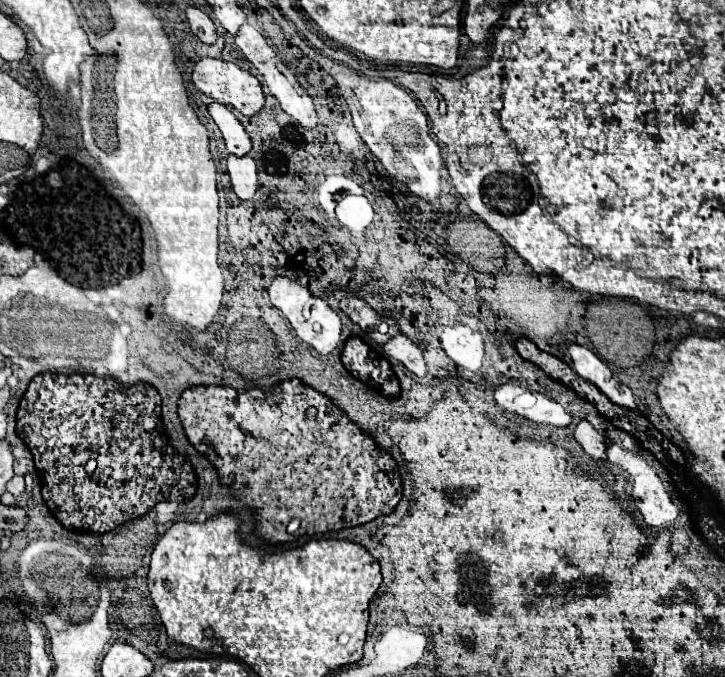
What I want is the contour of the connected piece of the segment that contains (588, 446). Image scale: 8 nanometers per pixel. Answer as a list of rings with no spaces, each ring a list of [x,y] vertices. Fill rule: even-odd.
[[[580,421],[576,425],[576,431],[574,431],[574,439],[580,443],[580,447],[584,449],[586,455],[590,455],[592,459],[606,459],[606,447],[608,447],[608,441],[606,437],[602,437],[588,421]]]

